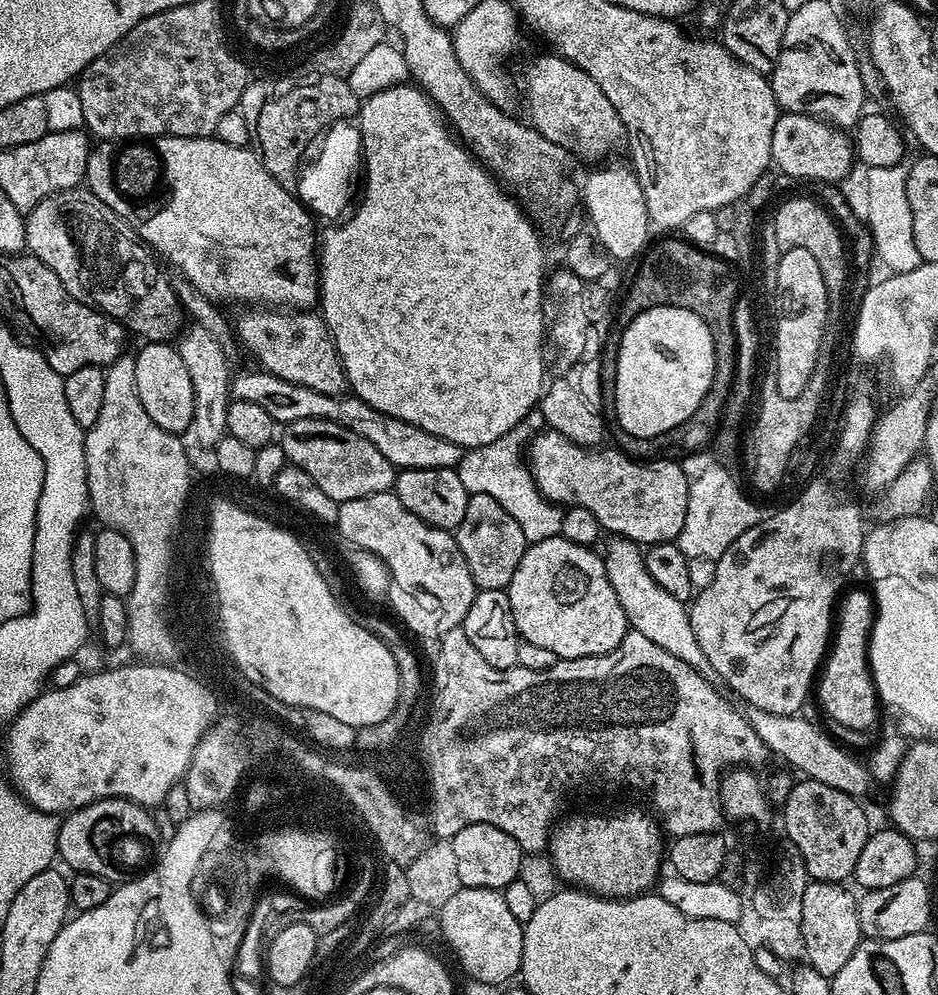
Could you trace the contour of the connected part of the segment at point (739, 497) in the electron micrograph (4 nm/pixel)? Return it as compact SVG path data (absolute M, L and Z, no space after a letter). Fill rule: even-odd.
M701 450L691 456L685 456L682 467L688 479L688 501L686 502L686 522L682 522L682 530L678 543L682 554L689 561L709 560L715 562L750 526L754 526L762 518L754 505L748 501L746 493L740 489L738 481L724 464L719 464L707 451Z

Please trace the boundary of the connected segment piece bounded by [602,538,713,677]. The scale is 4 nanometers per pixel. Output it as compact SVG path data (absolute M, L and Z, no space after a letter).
M623 538L609 539L608 549L603 549L602 559L606 566L606 578L610 578L610 586L614 586L614 594L618 594L618 602L622 602L622 610L626 610L628 627L631 631L650 638L654 646L662 646L674 658L682 658L682 662L689 664L706 677L713 675L710 658L698 646L698 638L694 635L694 626L689 609L685 601L666 594L654 578L650 578L650 570L644 565L644 552L641 545Z

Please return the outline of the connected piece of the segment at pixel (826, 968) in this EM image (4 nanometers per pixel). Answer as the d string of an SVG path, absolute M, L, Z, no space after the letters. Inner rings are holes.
M812 880L802 894L802 942L803 959L818 974L834 977L846 962L850 954L861 944L860 923L858 922L858 900L844 889L845 885L830 880Z

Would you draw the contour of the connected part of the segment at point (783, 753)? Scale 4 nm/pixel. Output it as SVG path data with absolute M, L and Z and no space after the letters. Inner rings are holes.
M749 707L746 715L750 726L754 726L764 745L775 757L781 756L789 764L785 764L789 769L800 770L803 777L822 782L826 786L834 786L835 789L851 796L864 797L868 790L868 780L870 781L869 767L856 760L851 751L837 744L827 731L819 729L812 721L802 718L803 715L800 714L783 716Z

